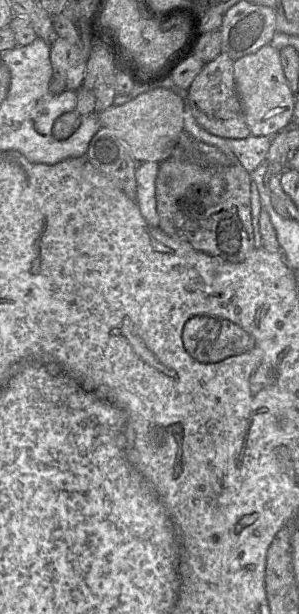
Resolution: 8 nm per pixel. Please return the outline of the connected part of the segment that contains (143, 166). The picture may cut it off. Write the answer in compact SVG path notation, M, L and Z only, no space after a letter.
M157 162L138 163L135 178L137 183L137 204L143 218L152 227L159 227L159 216L156 210L156 177L159 170Z

